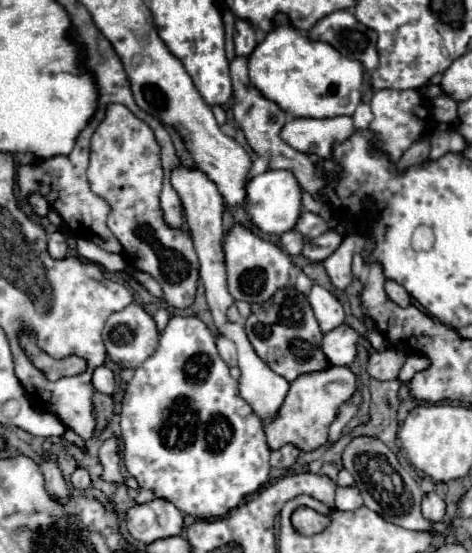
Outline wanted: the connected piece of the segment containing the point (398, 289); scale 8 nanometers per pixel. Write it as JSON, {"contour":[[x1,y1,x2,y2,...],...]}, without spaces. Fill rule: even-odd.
{"contour":[[386,280,384,288,386,288,388,298,394,300,396,304,400,304,400,306,408,306,408,304,410,304,410,294,408,294,398,282,394,282,394,280]]}

